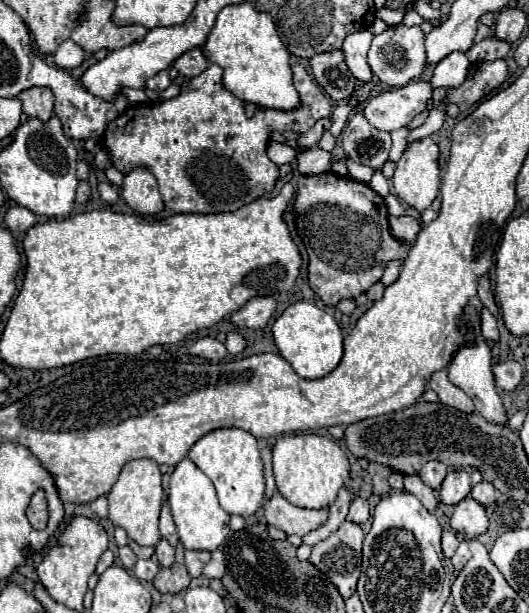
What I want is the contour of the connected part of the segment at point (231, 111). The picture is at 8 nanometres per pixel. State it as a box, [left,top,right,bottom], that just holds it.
[103,63,331,215]

